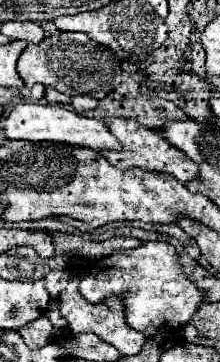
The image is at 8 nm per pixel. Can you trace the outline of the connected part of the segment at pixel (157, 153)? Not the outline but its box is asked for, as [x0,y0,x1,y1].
[104,119,200,183]

